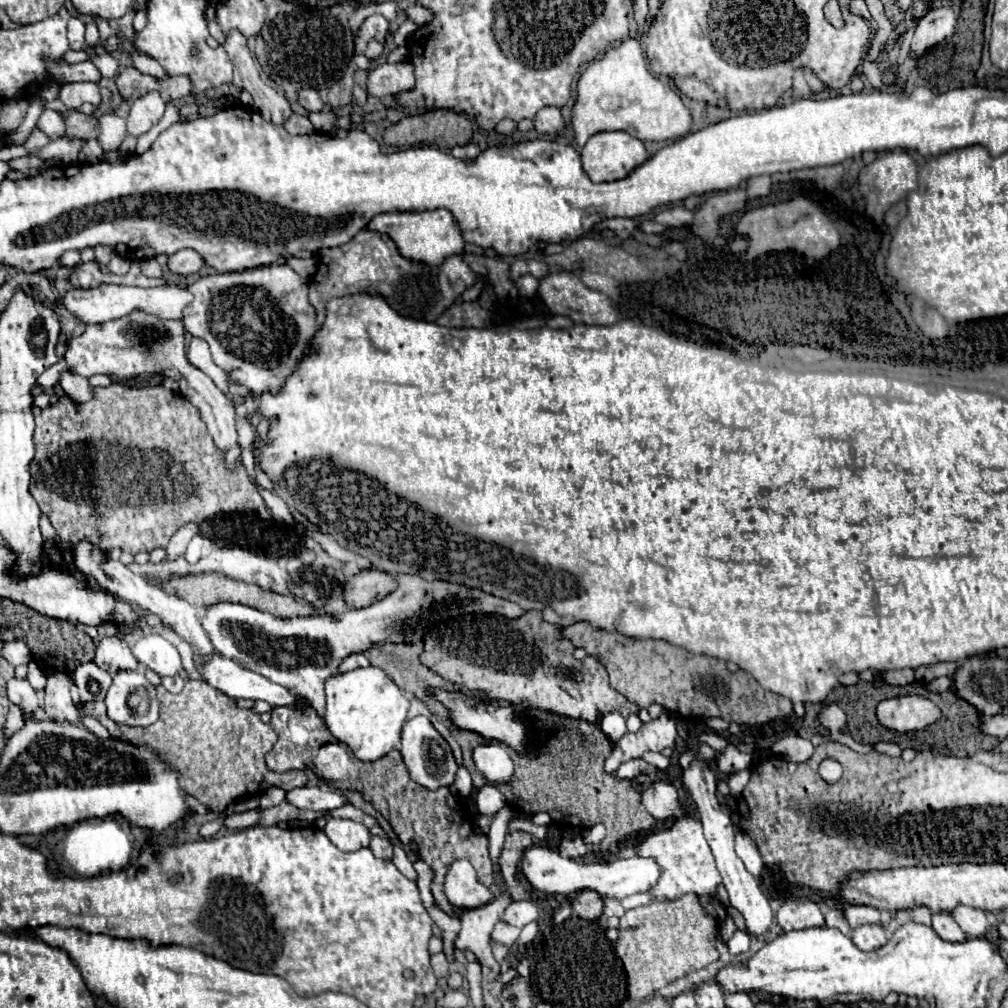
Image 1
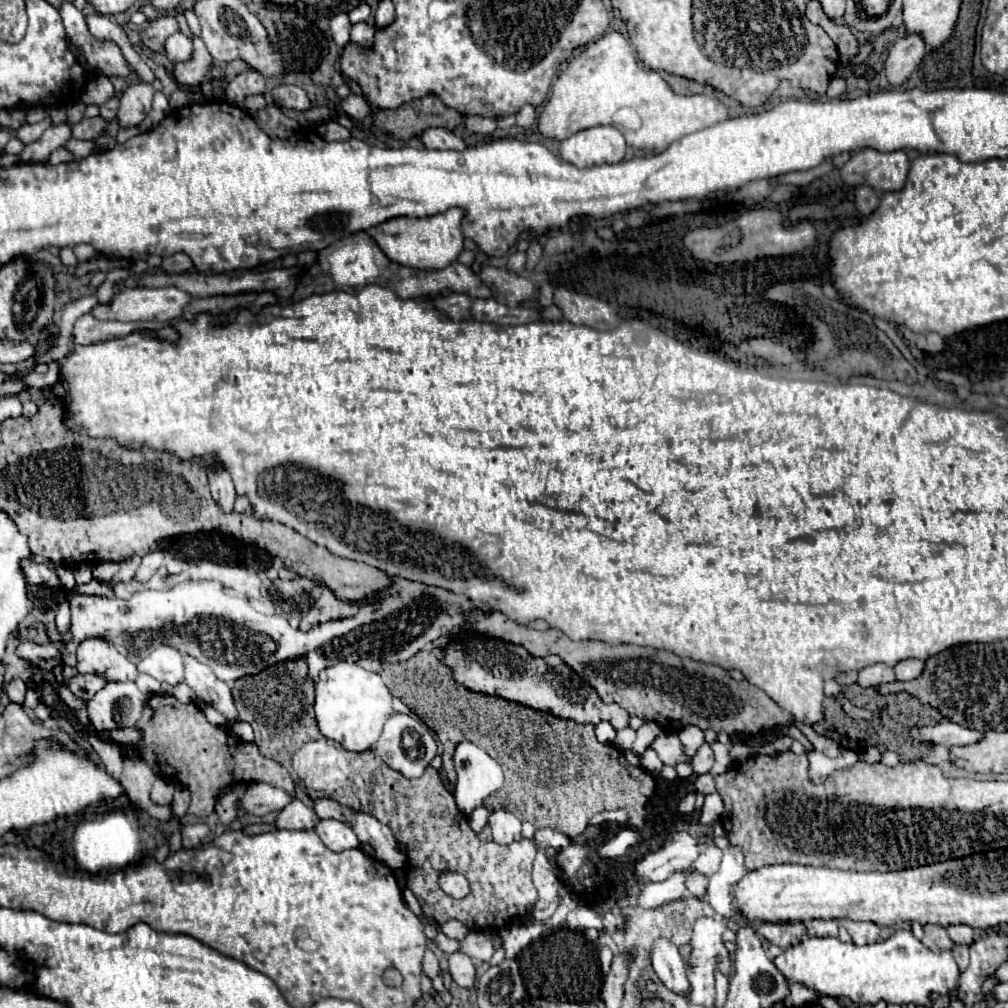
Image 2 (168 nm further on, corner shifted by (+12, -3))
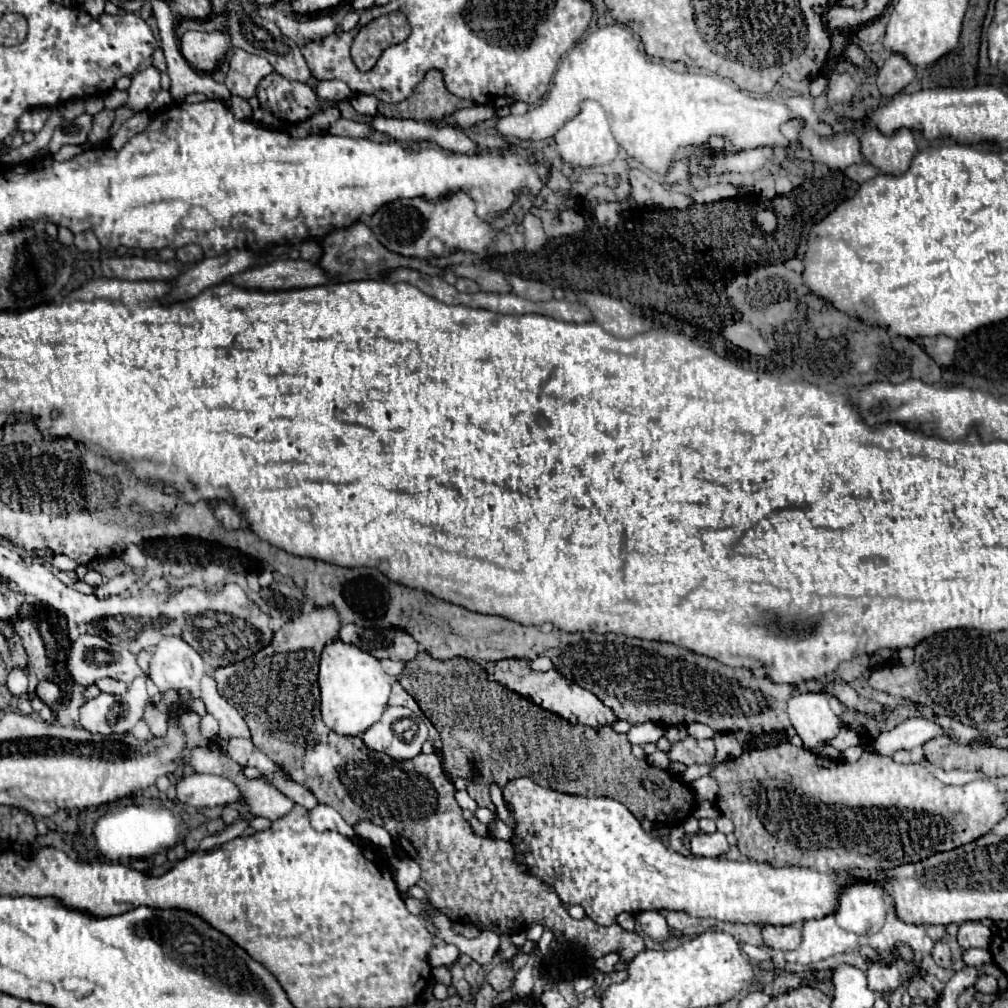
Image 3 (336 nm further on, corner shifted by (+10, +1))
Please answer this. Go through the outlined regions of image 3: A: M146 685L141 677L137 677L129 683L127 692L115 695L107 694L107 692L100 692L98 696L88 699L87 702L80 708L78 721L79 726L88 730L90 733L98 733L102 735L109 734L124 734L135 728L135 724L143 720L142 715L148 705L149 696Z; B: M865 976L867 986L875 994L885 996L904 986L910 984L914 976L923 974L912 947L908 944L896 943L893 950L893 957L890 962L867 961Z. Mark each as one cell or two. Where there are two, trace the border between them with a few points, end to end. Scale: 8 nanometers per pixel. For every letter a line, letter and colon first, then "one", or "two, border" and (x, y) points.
A: one
B: one

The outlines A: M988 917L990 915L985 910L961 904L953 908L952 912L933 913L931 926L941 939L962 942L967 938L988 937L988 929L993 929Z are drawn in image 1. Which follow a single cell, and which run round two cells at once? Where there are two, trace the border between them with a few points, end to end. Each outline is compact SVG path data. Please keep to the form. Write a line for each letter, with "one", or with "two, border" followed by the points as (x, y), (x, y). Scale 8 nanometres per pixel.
A: two, border (951, 912), (951, 916), (967, 937)

